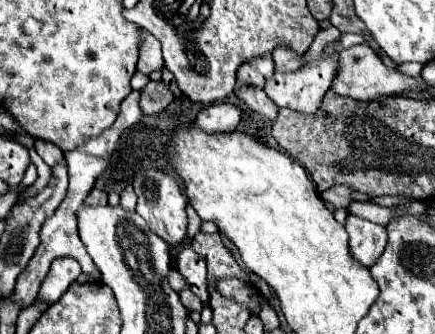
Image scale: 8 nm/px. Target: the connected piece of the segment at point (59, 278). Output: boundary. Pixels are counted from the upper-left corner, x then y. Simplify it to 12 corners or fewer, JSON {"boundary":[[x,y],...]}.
{"boundary":[[73,257],[55,259],[37,297],[55,303],[79,275]]}

